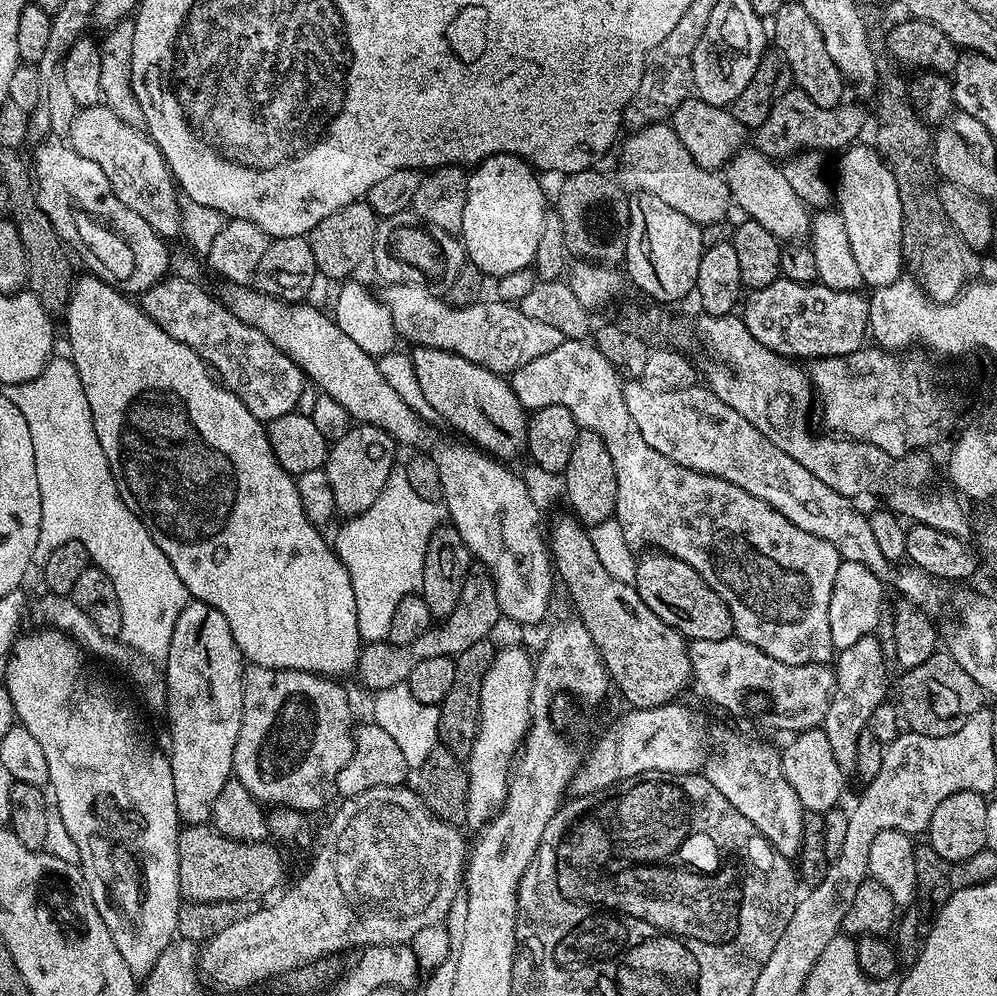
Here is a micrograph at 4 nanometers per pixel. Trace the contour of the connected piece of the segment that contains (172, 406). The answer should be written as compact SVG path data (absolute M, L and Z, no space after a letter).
M83 275L75 277L62 319L68 327L68 348L72 351L69 352L70 358L78 370L78 376L82 378L82 390L86 394L86 402L90 402L94 430L98 434L98 442L102 442L102 450L106 454L106 462L110 466L122 502L126 502L128 509L148 527L150 538L154 538L162 554L170 558L170 566L174 566L174 574L182 578L182 586L186 586L189 597L206 602L206 606L214 606L214 610L218 610L218 614L226 618L230 634L234 634L234 642L238 642L238 650L248 664L344 678L340 676L353 671L362 647L358 634L354 586L350 586L350 574L337 558L333 545L329 541L327 544L320 533L323 531L312 524L310 518L306 518L306 510L302 510L302 500L298 498L295 479L286 470L282 470L282 466L278 466L278 460L270 450L267 427L261 420L254 418L250 410L246 410L244 403L230 389L218 382L197 352L178 342L178 338L170 338L170 334L166 334L162 326L154 323L135 299L94 275Z

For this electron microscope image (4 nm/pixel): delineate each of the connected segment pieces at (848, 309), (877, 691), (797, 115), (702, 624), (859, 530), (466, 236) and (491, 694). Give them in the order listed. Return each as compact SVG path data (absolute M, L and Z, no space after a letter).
M781 278L770 286L749 291L742 304L742 317L747 330L762 346L796 362L811 362L828 356L854 354L861 348L868 332L868 301L859 291L843 292L828 289L819 282L799 284Z
M875 635L860 638L856 644L841 650L834 660L835 686L822 725L834 758L845 770L855 769L858 734L867 727L870 715L885 703L888 692L888 670L882 646Z
M795 86L776 97L770 110L770 118L755 129L755 147L763 156L770 160L783 162L796 155L797 152L819 150L825 154L831 153L831 148L847 149L857 143L864 132L864 123L869 123L870 116L864 113L860 104L841 102L834 108L818 106L811 98Z
M648 550L644 554L644 557L636 560L634 587L642 602L646 602L646 606L650 606L650 610L654 610L654 614L666 622L666 626L678 630L688 642L718 642L733 635L732 615L726 602L722 602L722 598L710 590L694 566L686 566L686 562L659 550Z
M628 378L623 381L622 391L626 410L630 410L630 418L634 418L646 446L658 450L662 458L670 458L670 462L695 472L718 476L762 499L772 509L790 518L800 530L834 545L842 560L860 562L879 576L885 575L890 568L876 544L869 517L858 512L849 497L819 481L737 410L720 401L711 388L693 386L661 390L649 386L643 379Z
M500 152L497 156L485 156L471 169L466 194L466 210L462 210L462 230L458 234L464 245L467 263L478 266L485 277L499 278L511 274L514 270L529 267L535 261L538 250L538 238L544 225L544 188L537 169L521 156L511 156Z
M516 646L500 648L482 682L479 694L479 730L466 761L467 816L465 823L478 830L499 811L508 795L508 781L513 762L532 724L530 702L533 703L535 663Z

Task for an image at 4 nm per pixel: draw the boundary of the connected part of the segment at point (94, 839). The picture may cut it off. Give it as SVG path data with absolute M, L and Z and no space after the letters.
M44 630L34 636L17 635L7 657L3 687L14 702L19 723L42 745L48 766L50 796L62 814L70 838L80 851L79 869L118 946L118 954L138 978L148 975L158 954L177 939L178 914L182 903L178 878L178 834L181 819L174 802L174 774L165 749L156 748L144 729L144 720L132 704L116 693L108 680L103 680L88 665L89 657L67 633Z

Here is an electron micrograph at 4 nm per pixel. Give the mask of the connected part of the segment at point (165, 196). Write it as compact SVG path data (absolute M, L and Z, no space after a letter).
M98 103L92 108L80 108L77 111L66 140L75 152L82 154L82 158L90 158L90 162L95 162L102 169L114 194L118 194L120 201L134 210L134 214L142 214L142 218L146 218L148 225L159 236L171 238L181 235L182 200L178 195L178 185L172 179L164 155L147 131L126 123L118 118L118 114L114 114L112 108Z

